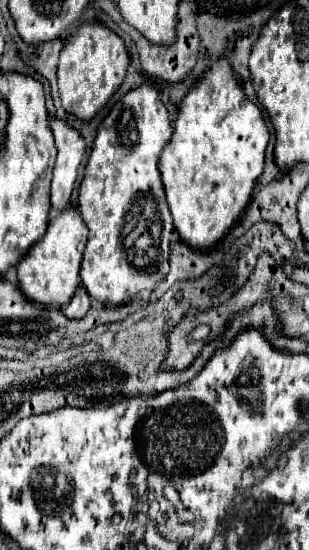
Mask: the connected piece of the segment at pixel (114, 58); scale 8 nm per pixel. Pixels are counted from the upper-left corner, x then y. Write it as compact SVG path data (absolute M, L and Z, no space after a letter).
M100 22L80 24L80 28L64 42L58 60L58 90L64 110L80 120L94 118L124 82L128 62L126 46L118 34Z

